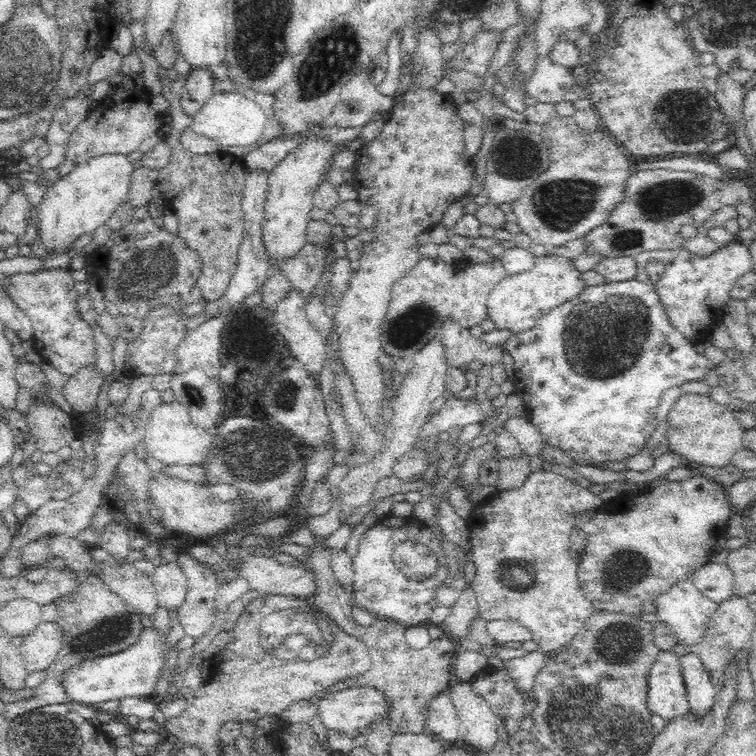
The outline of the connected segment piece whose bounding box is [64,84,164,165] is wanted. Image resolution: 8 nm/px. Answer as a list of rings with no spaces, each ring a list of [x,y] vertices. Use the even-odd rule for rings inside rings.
[[[112,85],[106,98],[95,106],[91,105],[86,119],[82,120],[76,130],[70,134],[66,160],[78,165],[90,158],[106,154],[129,155],[138,150],[150,135],[158,133],[164,124],[162,116],[150,107],[151,93],[145,87],[126,89],[122,85]]]

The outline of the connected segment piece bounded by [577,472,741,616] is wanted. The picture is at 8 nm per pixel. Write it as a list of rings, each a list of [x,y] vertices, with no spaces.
[[[702,472],[702,482],[704,492],[694,494],[690,500],[680,500],[676,498],[676,481],[661,478],[652,483],[649,490],[636,496],[626,492],[618,495],[618,498],[626,500],[616,500],[612,502],[612,506],[606,502],[584,524],[582,529],[586,534],[587,543],[581,553],[581,562],[577,566],[577,577],[582,592],[592,603],[595,611],[642,615],[644,602],[654,602],[661,594],[668,592],[676,582],[688,578],[694,568],[697,570],[711,561],[714,554],[712,546],[719,538],[724,537],[730,515],[741,512],[730,506],[726,488],[709,479],[705,472]]]

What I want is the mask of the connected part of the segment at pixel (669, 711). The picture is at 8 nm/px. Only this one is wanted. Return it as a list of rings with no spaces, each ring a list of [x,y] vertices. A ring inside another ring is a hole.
[[[674,652],[659,653],[648,678],[646,703],[652,714],[659,714],[668,721],[689,712],[680,658]]]

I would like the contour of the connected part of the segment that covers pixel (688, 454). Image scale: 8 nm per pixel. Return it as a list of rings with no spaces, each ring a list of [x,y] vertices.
[[[686,393],[678,398],[678,402],[674,404],[674,408],[668,414],[668,432],[665,433],[666,445],[674,454],[679,454],[684,458],[685,463],[698,463],[698,466],[704,471],[709,467],[723,467],[732,460],[732,455],[736,454],[743,448],[743,432],[734,416],[733,405],[721,405],[716,403],[714,399],[708,395]]]

